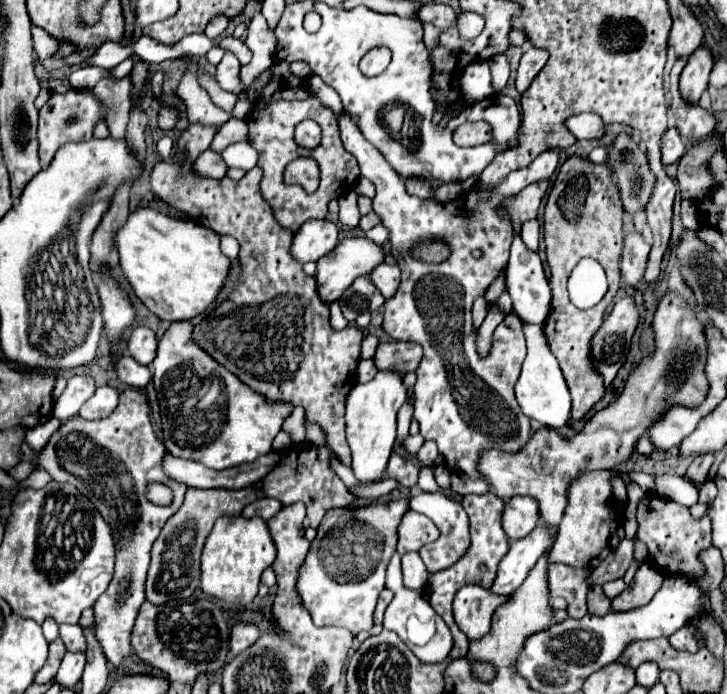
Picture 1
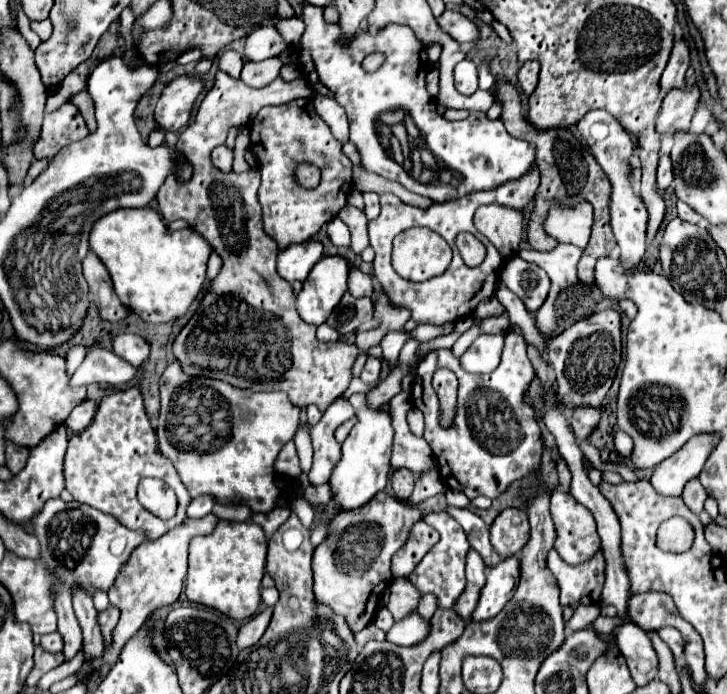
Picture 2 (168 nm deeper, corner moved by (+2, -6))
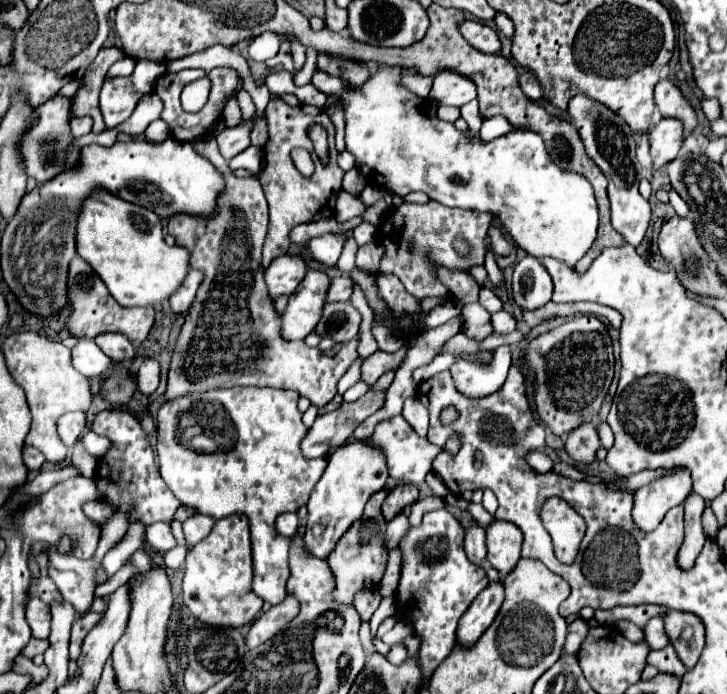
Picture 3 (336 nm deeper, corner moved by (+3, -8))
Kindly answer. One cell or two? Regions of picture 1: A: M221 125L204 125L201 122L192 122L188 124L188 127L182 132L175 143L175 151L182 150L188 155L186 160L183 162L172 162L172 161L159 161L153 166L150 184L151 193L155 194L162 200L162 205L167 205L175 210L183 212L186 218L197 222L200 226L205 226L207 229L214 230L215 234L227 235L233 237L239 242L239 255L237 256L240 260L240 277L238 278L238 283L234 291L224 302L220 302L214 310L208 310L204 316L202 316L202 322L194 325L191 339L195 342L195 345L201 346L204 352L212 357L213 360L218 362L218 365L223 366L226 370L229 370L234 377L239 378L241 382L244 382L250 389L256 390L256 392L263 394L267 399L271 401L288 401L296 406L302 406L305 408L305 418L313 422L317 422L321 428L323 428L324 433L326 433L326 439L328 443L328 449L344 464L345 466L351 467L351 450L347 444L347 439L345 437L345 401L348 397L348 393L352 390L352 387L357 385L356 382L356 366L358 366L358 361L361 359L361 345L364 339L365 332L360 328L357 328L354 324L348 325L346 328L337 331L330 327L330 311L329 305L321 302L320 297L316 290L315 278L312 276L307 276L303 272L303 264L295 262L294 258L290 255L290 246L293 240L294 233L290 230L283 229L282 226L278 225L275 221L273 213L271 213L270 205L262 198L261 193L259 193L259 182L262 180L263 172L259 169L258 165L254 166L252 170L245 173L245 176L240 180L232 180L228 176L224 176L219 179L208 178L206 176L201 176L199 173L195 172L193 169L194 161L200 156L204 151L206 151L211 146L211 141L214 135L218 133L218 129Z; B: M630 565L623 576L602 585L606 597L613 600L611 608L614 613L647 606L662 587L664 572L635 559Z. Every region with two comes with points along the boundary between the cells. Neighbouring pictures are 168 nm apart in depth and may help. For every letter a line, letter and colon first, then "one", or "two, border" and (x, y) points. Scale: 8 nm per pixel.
A: one
B: two, border (641, 563), (629, 585), (612, 599)

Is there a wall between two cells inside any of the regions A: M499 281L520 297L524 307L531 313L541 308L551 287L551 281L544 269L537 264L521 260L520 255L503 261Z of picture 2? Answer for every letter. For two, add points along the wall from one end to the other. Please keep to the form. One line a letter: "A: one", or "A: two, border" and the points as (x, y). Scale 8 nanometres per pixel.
A: one

